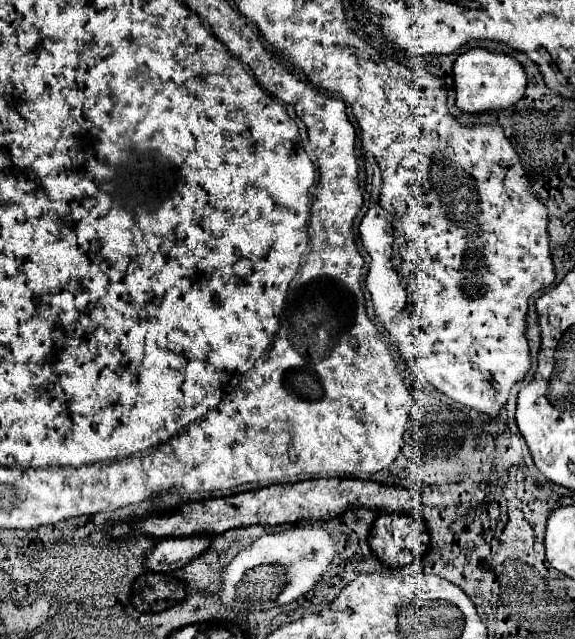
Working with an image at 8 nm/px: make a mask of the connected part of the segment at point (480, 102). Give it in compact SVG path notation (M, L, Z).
M469 49L461 53L453 65L455 89L457 89L457 107L463 113L483 113L501 107L515 105L527 87L527 75L523 65L507 53L493 53L487 49Z

